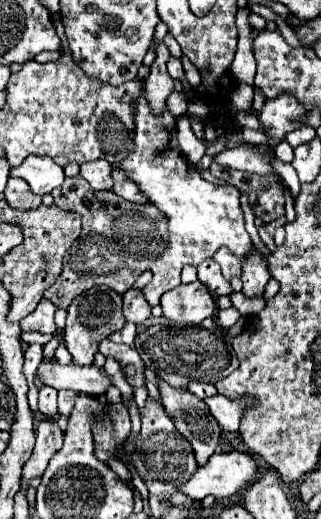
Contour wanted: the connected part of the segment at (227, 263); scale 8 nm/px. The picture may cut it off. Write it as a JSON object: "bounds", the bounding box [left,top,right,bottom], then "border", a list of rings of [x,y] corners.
{"bounds":[212,249,242,281],"border":[[[220,249],[212,259],[220,265],[222,275],[224,275],[224,279],[226,279],[226,281],[230,281],[230,279],[234,279],[234,277],[240,277],[240,275],[242,275],[242,263],[240,263],[234,255],[228,255],[228,251]]]}

